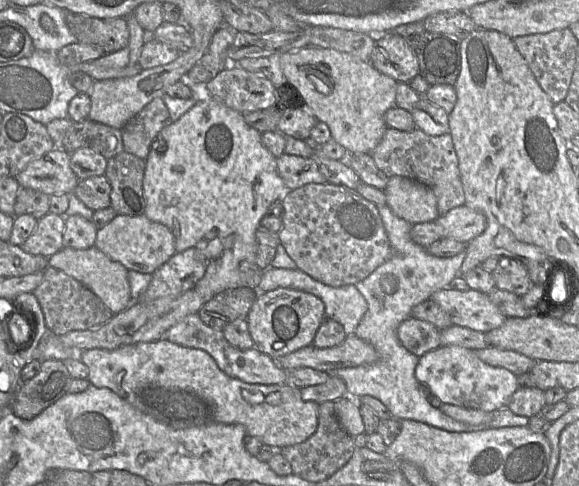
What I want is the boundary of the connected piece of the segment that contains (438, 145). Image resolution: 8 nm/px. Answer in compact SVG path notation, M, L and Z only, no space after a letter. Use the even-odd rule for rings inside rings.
M387 128L379 144L370 154L376 166L388 177L406 177L429 187L437 198L439 216L465 204L458 157L450 132L431 136L419 128L411 131Z

